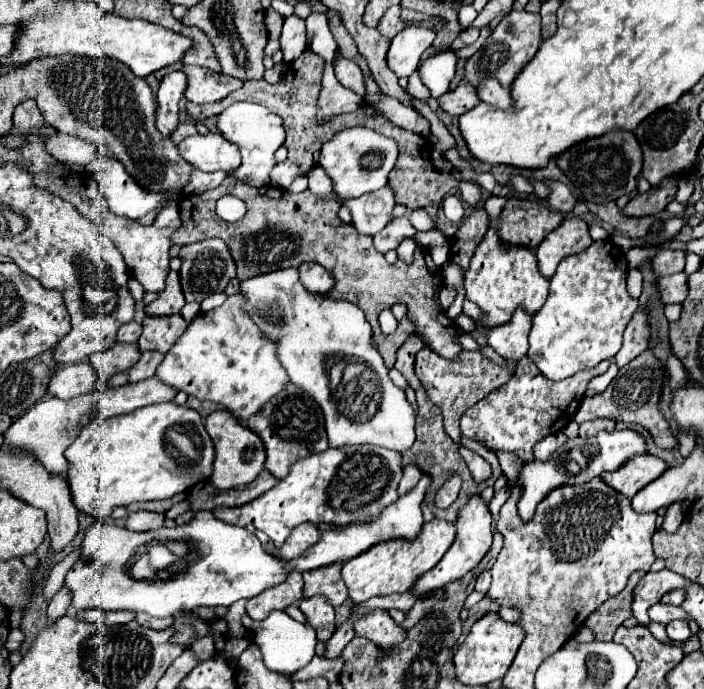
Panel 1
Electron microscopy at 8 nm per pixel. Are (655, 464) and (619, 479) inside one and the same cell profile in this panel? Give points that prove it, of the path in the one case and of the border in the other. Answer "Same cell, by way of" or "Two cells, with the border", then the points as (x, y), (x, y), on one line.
Same cell, by way of (637, 473)

